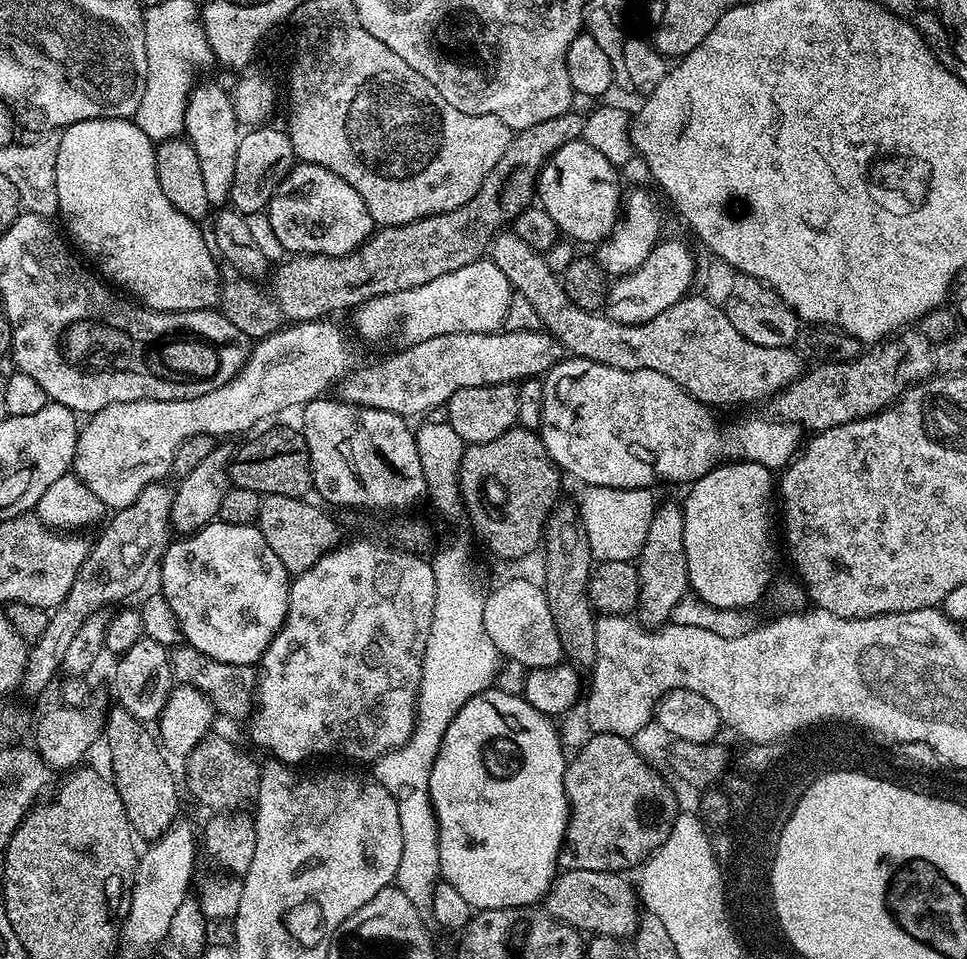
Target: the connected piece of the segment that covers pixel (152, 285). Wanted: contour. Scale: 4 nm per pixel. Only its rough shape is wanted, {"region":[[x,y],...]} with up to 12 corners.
{"region":[[131,119],[60,132],[59,215],[154,312],[217,307],[221,265]]}

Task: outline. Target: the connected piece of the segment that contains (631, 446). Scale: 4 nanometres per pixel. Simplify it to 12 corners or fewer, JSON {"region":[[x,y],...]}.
{"region":[[572,356],[540,441],[584,486],[688,486],[738,460],[783,470],[779,418],[720,429],[658,370]]}

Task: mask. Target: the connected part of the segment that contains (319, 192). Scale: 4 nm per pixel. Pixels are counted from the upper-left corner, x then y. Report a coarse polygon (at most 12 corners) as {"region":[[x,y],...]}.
{"region":[[297,163],[266,215],[288,254],[345,256],[374,231],[358,190]]}

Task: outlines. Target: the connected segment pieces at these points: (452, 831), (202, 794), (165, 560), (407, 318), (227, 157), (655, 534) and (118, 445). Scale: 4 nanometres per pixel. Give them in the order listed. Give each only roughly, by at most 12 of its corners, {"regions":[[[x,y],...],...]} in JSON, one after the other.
{"regions":[[[493,686],[430,772],[440,876],[539,905],[569,807],[555,723]],[[205,736],[187,754],[188,788],[210,812],[255,803],[259,763]],[[259,528],[173,539],[159,595],[181,637],[255,665],[290,573]],[[490,258],[370,298],[368,344],[495,333],[512,286]],[[197,83],[184,129],[209,205],[227,205],[242,135],[231,95]],[[661,501],[639,570],[637,619],[661,627],[689,591],[683,507]],[[328,318],[255,341],[218,390],[107,404],[74,475],[105,509],[163,481],[186,438],[251,433],[339,385]]]}

